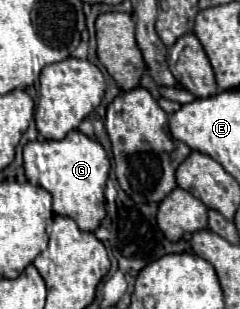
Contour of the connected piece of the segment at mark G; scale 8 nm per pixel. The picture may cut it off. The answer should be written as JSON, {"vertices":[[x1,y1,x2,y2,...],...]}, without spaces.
{"vertices":[[72,130,64,140,36,140,24,146,26,178,34,186,42,186,52,194,52,210,70,216,84,232,94,232,106,216,104,190,110,160,102,144,88,138,80,130]]}

